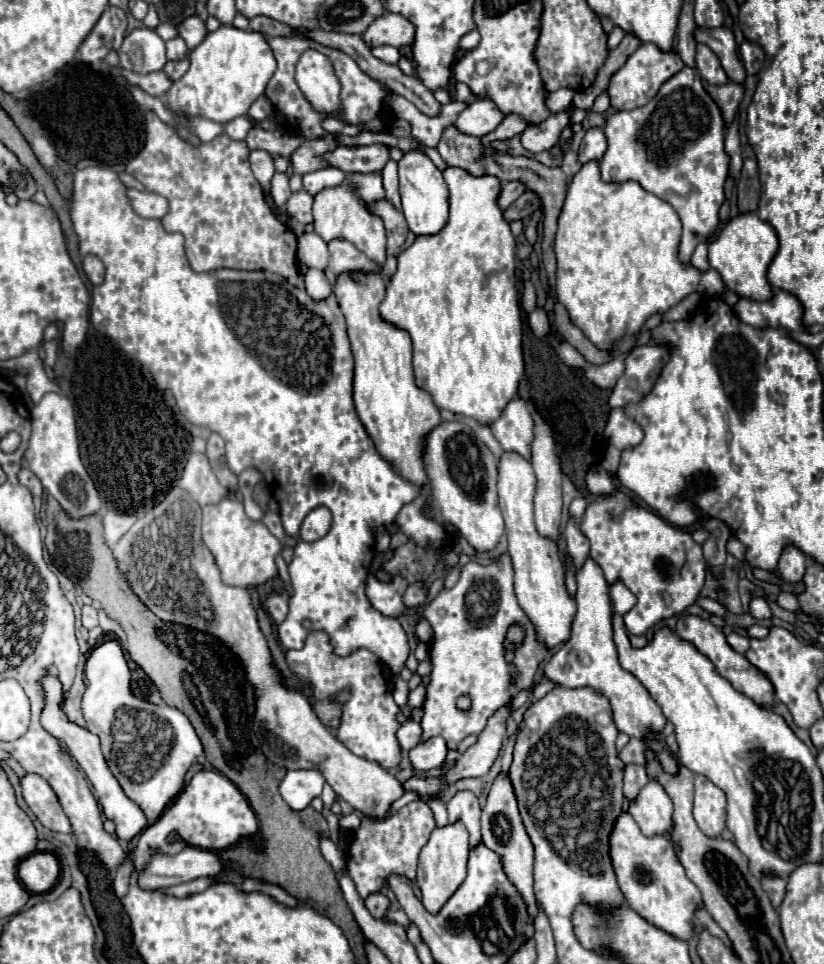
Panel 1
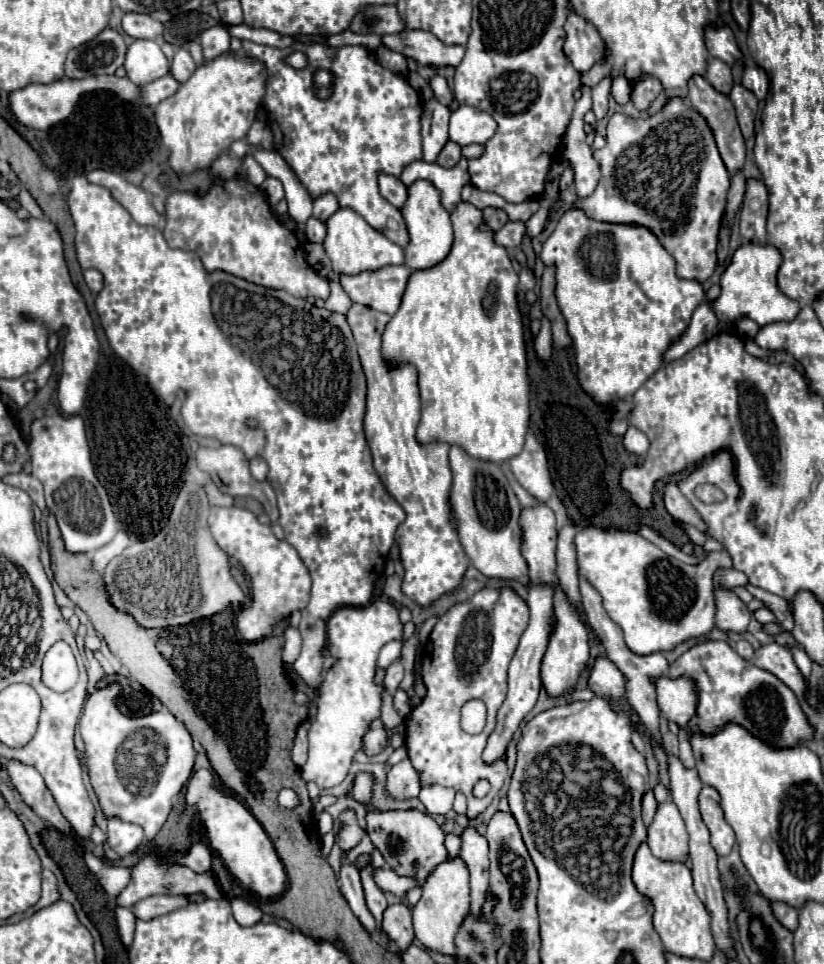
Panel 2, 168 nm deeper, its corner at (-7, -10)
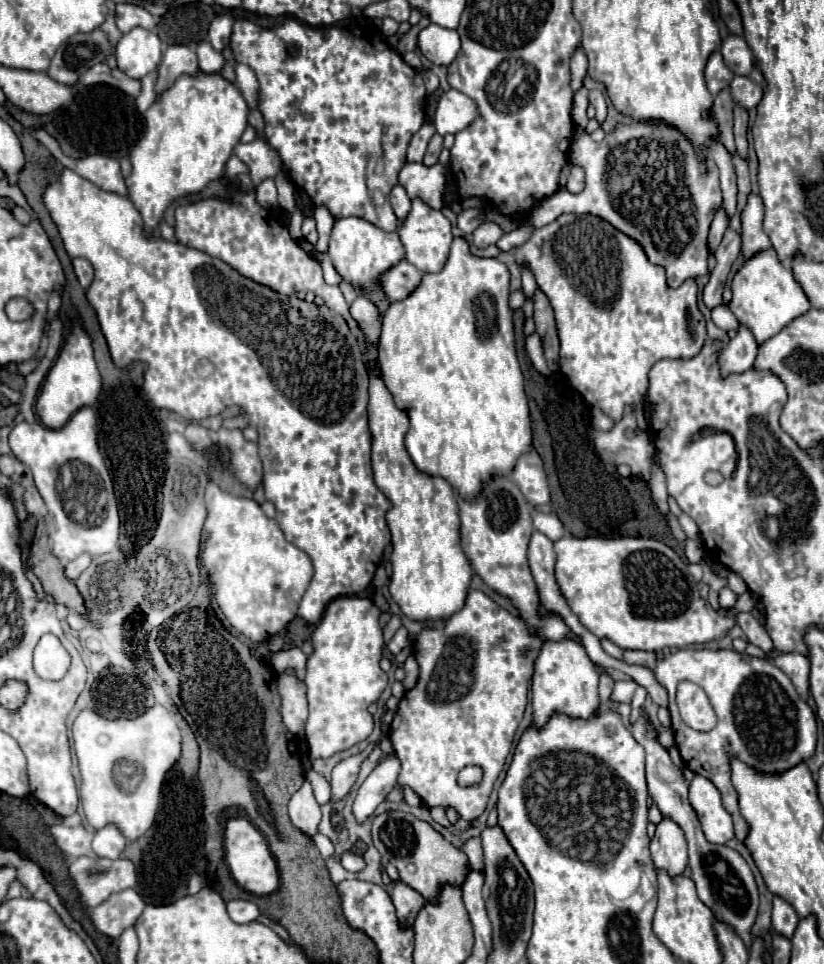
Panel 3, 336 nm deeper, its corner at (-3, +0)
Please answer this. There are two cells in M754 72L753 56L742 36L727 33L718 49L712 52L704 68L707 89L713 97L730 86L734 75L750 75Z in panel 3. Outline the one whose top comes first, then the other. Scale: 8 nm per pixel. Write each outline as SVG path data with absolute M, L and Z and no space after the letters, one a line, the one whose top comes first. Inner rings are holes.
M727 33L723 36L718 47L723 55L725 64L734 72L734 75L750 75L754 72L753 56L749 46L742 36Z
M718 49L712 52L708 58L707 65L704 68L704 78L707 83L707 89L713 97L719 94L726 86L730 86L734 78L734 72L725 64L723 55Z

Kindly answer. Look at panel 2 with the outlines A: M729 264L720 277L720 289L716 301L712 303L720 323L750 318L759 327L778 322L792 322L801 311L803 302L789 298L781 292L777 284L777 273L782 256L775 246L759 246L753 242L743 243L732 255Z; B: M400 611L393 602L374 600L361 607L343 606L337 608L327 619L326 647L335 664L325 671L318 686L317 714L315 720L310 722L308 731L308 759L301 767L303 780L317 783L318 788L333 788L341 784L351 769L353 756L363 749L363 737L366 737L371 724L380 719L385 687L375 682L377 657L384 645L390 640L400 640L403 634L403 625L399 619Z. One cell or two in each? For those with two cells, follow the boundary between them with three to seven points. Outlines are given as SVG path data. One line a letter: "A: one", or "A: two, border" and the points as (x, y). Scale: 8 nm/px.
A: one
B: one

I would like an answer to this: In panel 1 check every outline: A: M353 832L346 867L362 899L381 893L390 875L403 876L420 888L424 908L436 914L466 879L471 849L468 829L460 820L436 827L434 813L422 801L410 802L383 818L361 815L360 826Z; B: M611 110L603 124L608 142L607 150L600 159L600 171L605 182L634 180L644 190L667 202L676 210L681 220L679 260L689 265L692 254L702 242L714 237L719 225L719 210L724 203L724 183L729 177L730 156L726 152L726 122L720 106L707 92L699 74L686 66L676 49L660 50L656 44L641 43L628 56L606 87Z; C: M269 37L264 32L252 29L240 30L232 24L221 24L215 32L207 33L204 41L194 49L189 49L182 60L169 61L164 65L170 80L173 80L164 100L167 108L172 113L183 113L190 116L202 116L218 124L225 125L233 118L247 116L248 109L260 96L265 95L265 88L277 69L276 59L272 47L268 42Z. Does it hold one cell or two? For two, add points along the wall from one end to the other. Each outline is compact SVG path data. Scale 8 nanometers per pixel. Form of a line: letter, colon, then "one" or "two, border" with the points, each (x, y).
A: two, border (435, 826), (419, 852), (415, 884)
B: two, border (685, 65), (674, 73), (644, 105), (632, 109), (612, 111)
C: two, border (191, 49), (187, 70), (178, 79), (173, 81)

